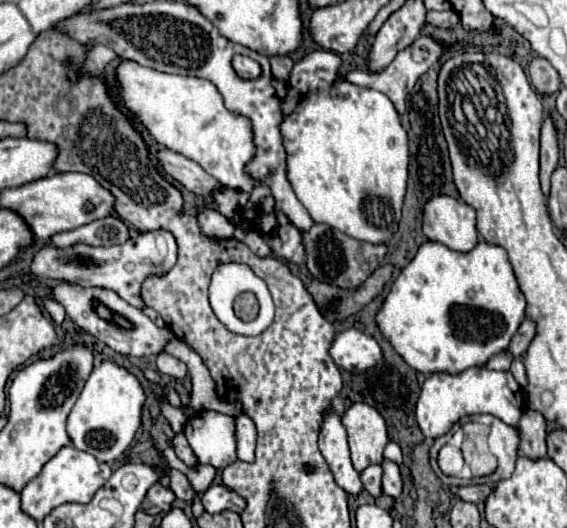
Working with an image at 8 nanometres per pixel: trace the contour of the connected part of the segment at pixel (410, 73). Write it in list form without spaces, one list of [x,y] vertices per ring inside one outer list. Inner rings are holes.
[[[420,36],[416,38],[416,42],[408,48],[404,48],[396,58],[394,62],[384,68],[380,74],[346,74],[346,80],[352,82],[352,84],[358,84],[358,86],[366,86],[366,88],[374,88],[374,90],[380,90],[382,94],[386,94],[392,104],[396,106],[398,114],[404,114],[404,100],[406,100],[406,94],[414,88],[416,84],[416,78],[420,78],[420,74],[424,74],[434,62],[438,62],[440,54],[444,54],[444,50],[440,50],[440,46],[436,46],[436,42],[432,42],[432,38],[428,36]]]

